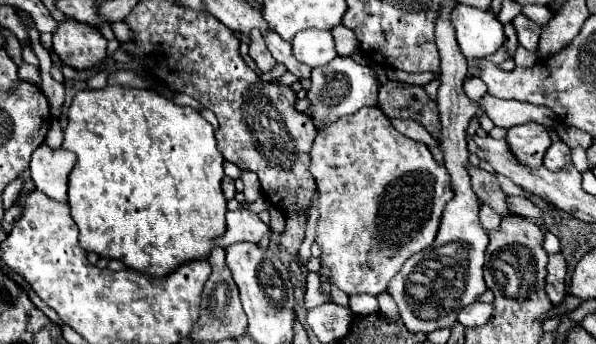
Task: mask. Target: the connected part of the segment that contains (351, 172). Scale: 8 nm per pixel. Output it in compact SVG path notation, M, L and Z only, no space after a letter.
M376 106L362 108L320 128L310 150L310 160L310 172L320 192L316 242L322 248L322 266L330 268L332 282L348 296L378 296L386 292L388 282L398 274L402 264L434 242L442 210L452 198L448 170L434 160L434 154L426 144L402 136Z

